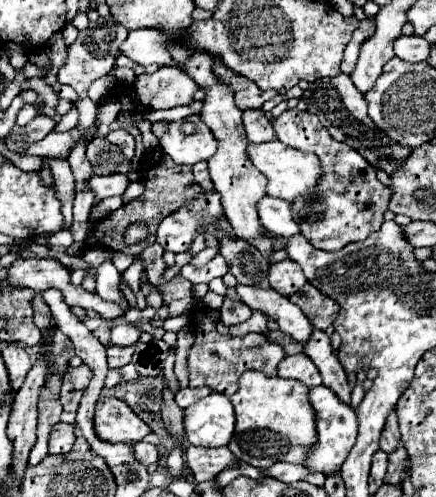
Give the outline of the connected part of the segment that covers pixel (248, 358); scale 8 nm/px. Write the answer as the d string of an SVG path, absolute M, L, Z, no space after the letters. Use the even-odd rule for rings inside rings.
M193 310L191 318L195 324L195 344L189 348L187 356L187 372L189 372L189 386L209 386L215 392L221 392L225 396L233 396L237 392L239 376L245 370L259 370L267 376L277 376L277 366L285 358L285 350L269 342L263 334L245 334L245 336L221 336L215 330L217 324L217 310Z

